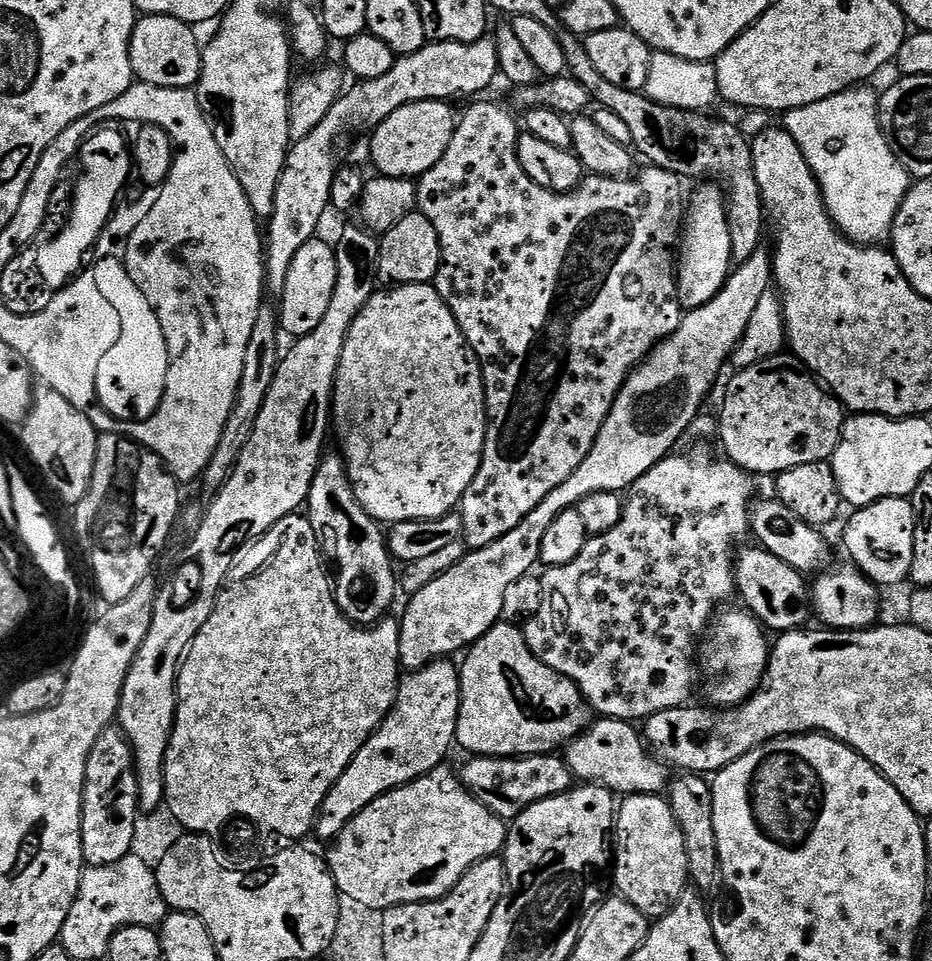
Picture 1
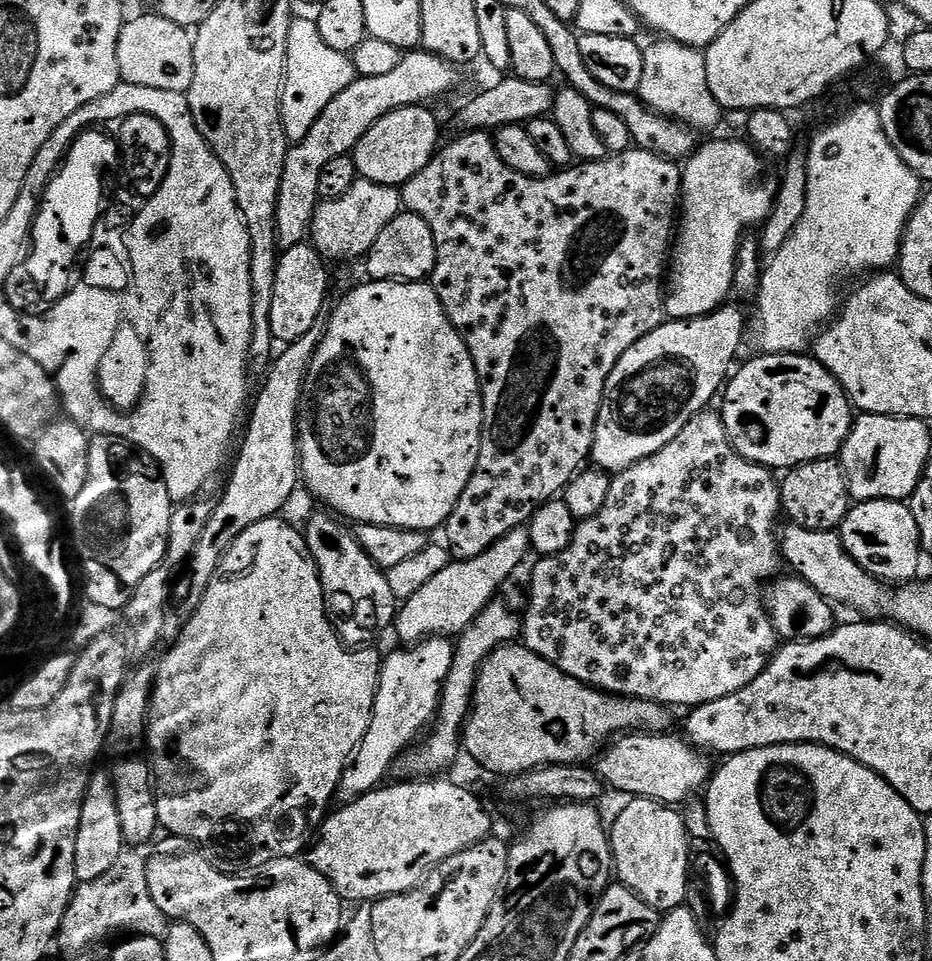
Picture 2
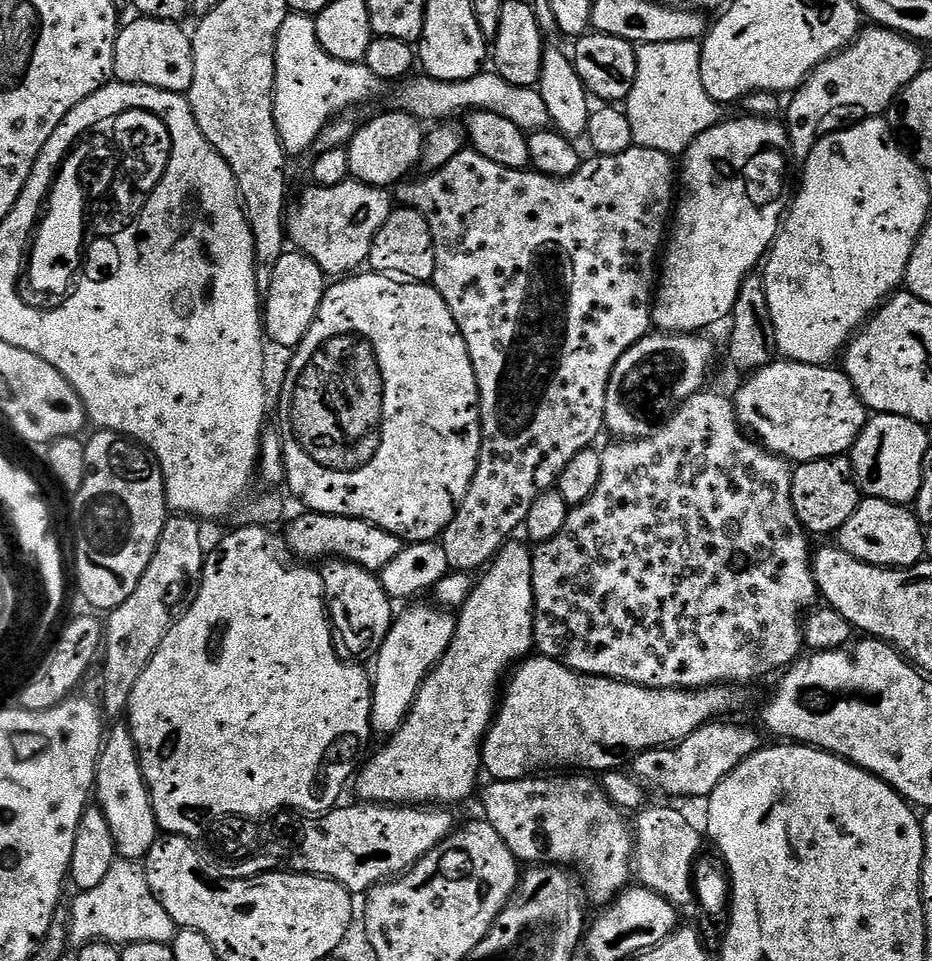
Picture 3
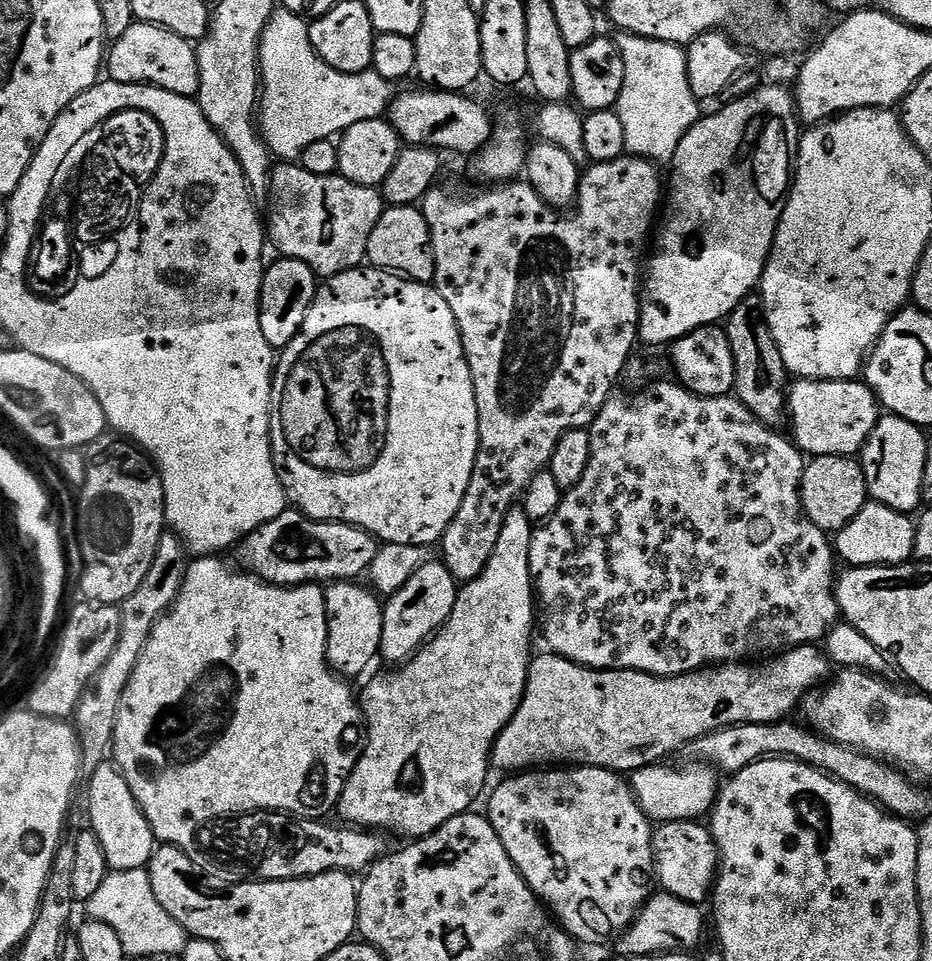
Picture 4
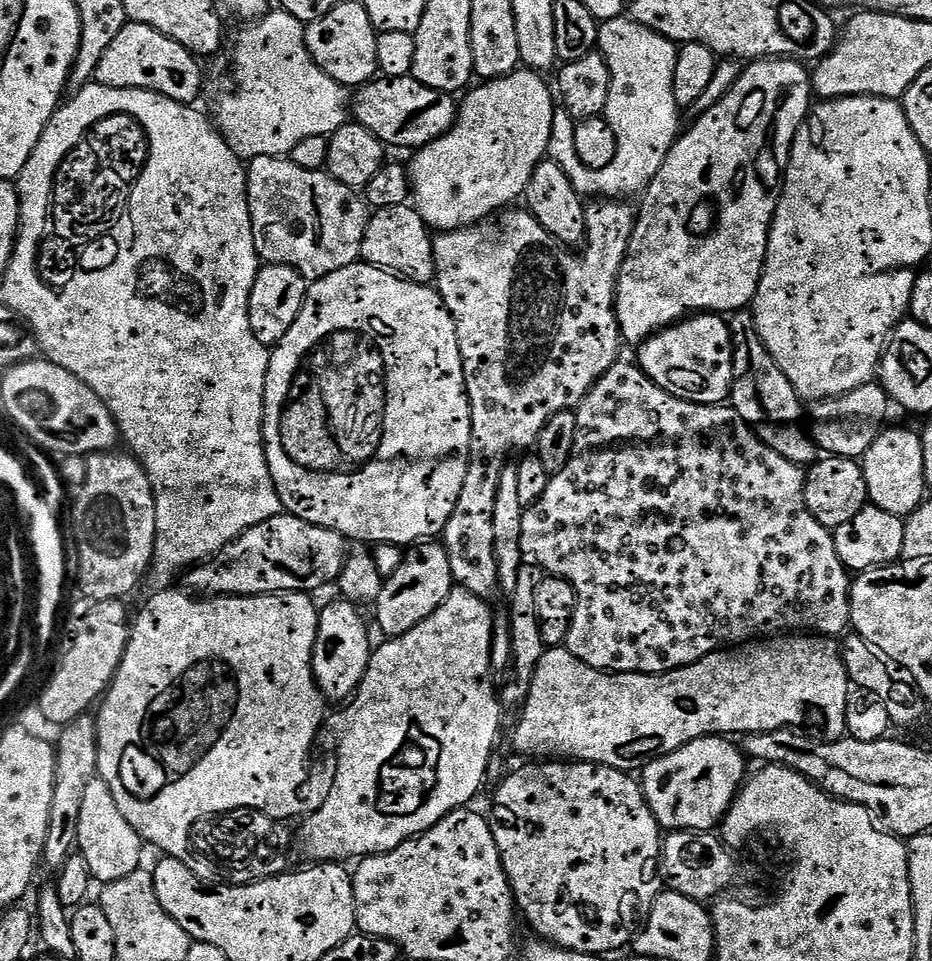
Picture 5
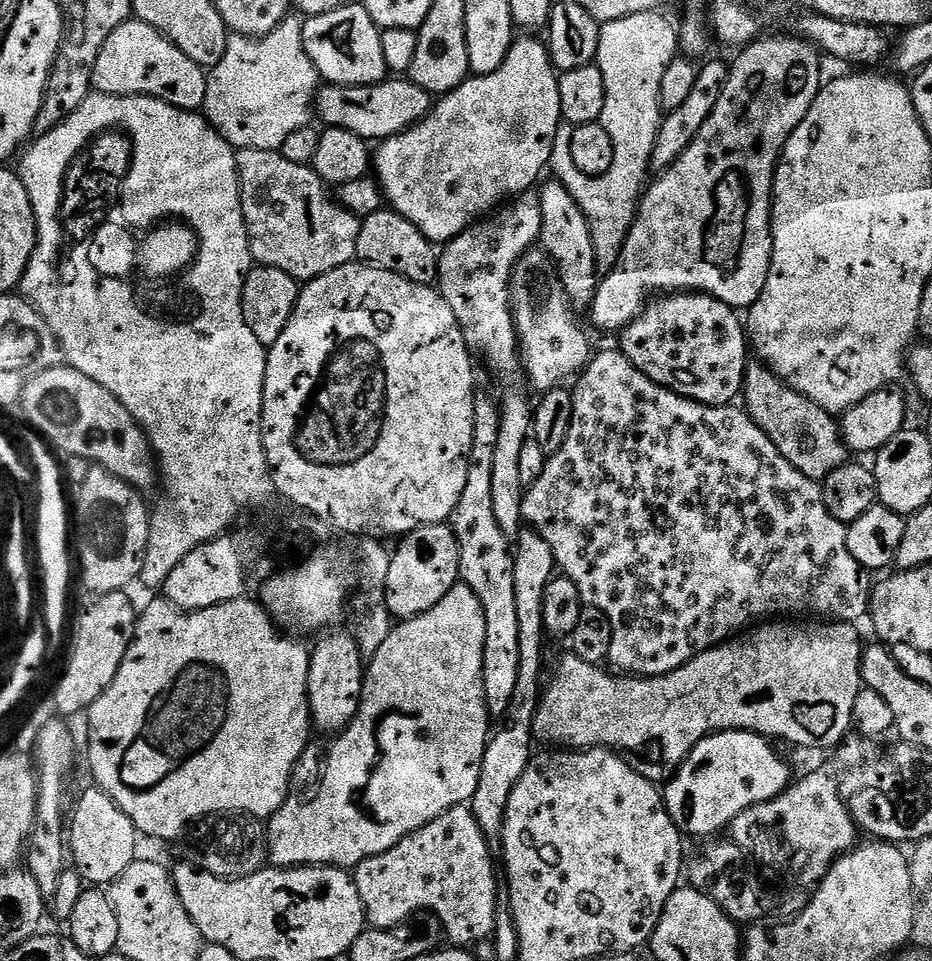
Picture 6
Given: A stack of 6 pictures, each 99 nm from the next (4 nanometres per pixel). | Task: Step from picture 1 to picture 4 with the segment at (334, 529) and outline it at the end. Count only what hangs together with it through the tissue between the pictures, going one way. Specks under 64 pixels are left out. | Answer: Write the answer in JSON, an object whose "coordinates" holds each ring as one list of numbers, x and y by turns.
{"coordinates":[[333,582,327,585,324,601,328,611,328,665,341,678,360,676,372,659,380,656,384,621,381,597,360,582]]}

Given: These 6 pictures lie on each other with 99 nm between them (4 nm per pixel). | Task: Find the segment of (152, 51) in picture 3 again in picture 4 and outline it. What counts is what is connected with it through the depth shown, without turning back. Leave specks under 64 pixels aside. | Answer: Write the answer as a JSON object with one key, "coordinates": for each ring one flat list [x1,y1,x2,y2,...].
{"coordinates":[[133,22,130,30,122,34,111,45,106,56,106,72,111,79,127,84,149,84,162,90,170,90,179,96,195,97,200,91,200,75,198,74,198,58,193,41,183,40,178,34,160,28,156,24,141,24]]}

